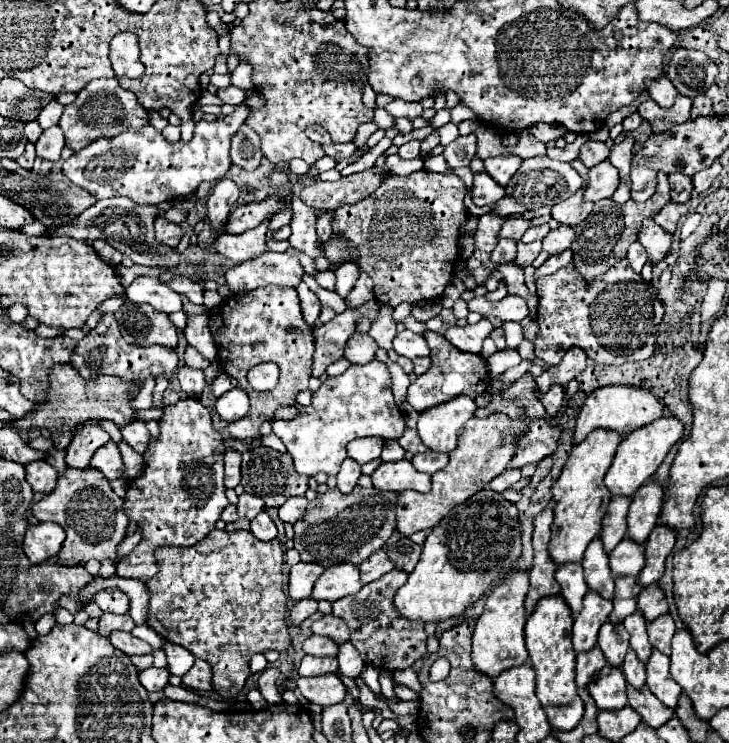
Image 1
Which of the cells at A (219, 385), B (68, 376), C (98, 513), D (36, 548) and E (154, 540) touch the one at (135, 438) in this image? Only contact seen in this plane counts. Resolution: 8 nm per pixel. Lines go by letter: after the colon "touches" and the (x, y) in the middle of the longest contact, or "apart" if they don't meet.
A: apart
B: touches (127, 422)
C: apart
D: apart
E: touches (145, 446)

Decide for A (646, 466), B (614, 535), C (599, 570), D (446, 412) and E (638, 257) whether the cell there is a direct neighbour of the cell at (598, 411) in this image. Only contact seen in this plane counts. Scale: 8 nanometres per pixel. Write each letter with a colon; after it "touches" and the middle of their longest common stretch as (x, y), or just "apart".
A: touches (644, 425)
B: apart
C: apart
D: apart
E: apart

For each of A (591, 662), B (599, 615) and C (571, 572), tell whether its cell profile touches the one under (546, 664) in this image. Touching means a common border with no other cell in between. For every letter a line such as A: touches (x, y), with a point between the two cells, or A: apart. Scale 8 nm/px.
A: touches (575, 672)
B: touches (571, 637)
C: touches (566, 604)

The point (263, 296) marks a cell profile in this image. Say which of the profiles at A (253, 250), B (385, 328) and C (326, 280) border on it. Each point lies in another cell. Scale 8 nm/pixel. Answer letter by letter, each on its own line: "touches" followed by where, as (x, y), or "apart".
A: apart
B: apart
C: apart

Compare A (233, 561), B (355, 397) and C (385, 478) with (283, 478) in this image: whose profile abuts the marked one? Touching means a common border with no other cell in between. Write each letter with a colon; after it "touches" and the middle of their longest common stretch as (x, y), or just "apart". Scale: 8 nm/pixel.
A: apart
B: touches (294, 465)
C: apart

